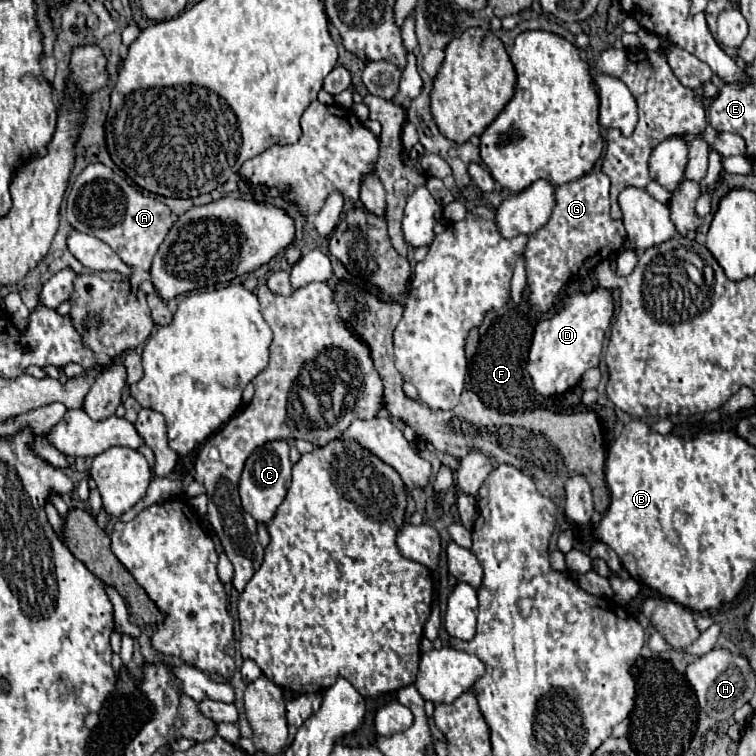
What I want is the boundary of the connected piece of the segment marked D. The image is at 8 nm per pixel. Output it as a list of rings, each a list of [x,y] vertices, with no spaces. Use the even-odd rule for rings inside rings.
[[[598,287],[590,293],[574,293],[566,295],[562,301],[562,311],[552,313],[550,317],[544,317],[536,323],[526,365],[534,389],[544,397],[572,389],[580,383],[584,371],[600,363],[604,333],[610,327],[614,315],[614,299],[610,289]]]

